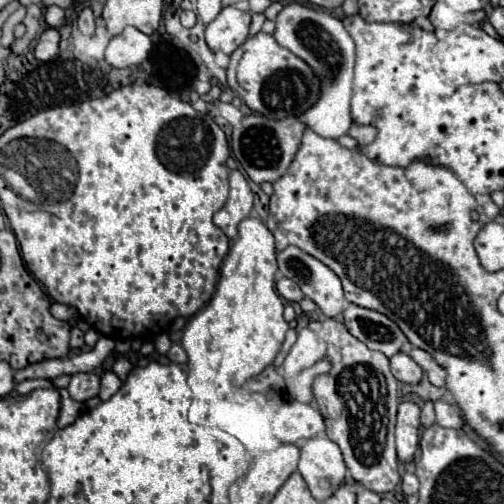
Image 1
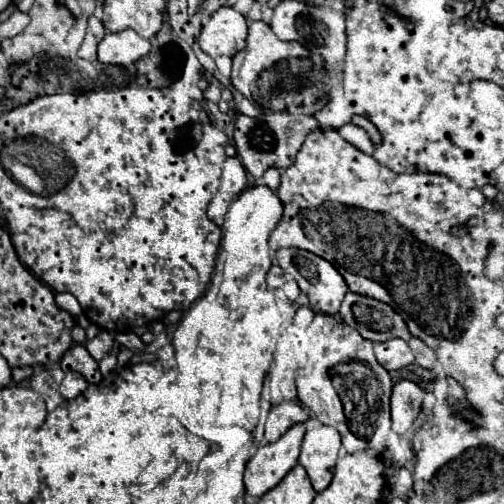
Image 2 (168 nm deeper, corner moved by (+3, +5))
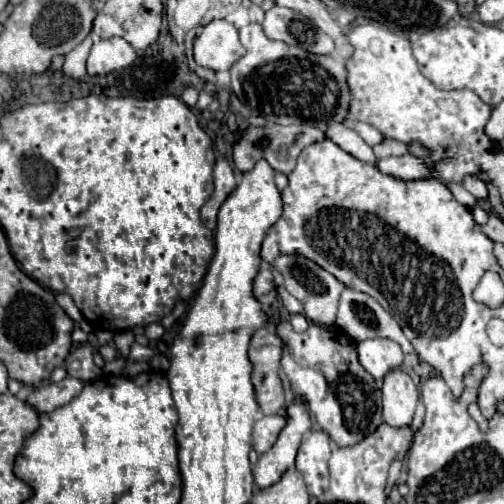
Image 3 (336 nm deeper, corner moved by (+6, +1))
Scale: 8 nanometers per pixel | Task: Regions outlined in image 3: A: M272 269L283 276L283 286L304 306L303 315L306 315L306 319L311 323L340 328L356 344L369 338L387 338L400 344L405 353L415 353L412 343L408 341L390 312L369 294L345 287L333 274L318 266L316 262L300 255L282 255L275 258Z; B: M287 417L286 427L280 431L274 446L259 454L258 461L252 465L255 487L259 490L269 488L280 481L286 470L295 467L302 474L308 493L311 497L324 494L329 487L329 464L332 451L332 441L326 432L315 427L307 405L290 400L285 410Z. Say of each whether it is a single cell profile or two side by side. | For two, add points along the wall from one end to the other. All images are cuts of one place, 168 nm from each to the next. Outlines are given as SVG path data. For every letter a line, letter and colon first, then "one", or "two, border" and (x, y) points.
A: two, border (345, 287), (338, 298), (334, 325)
B: two, border (314, 426), (301, 440), (297, 448), (294, 461), (295, 466)

